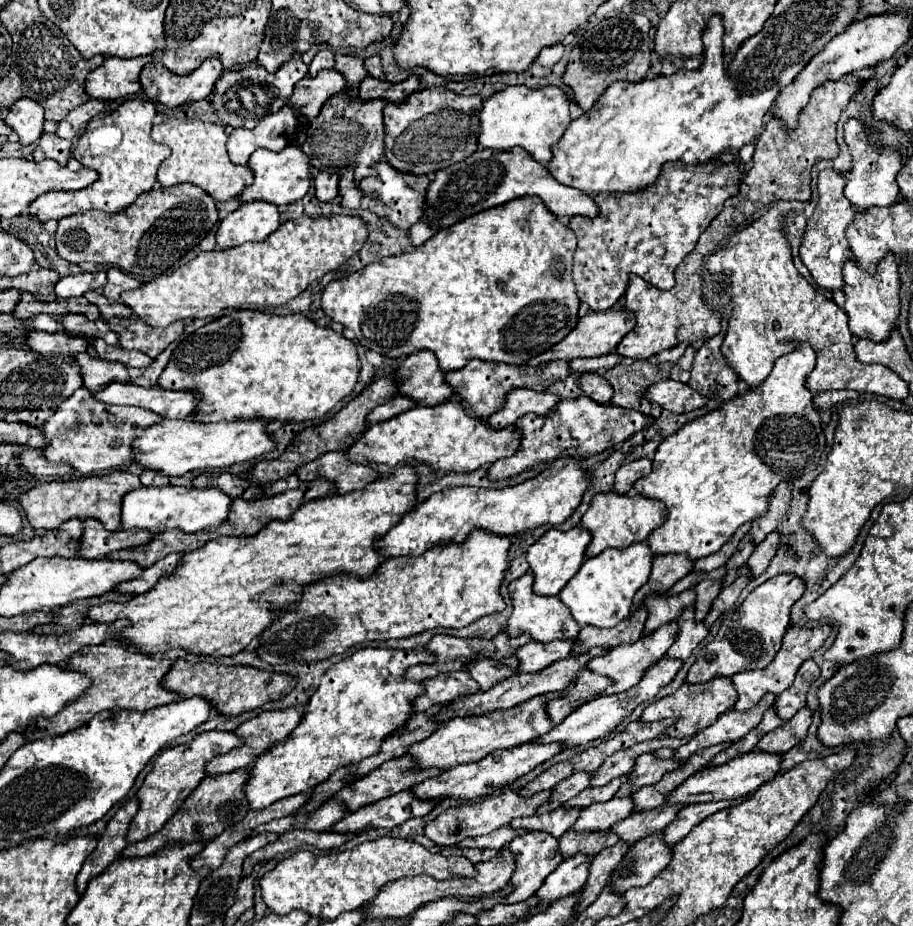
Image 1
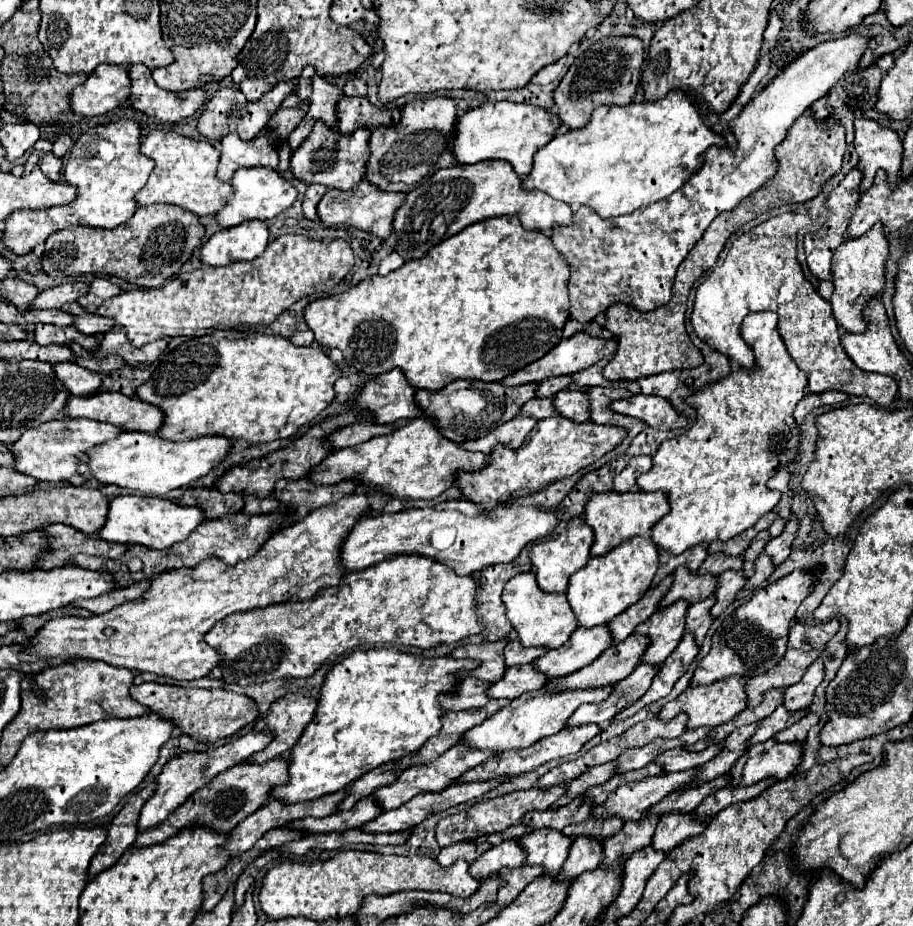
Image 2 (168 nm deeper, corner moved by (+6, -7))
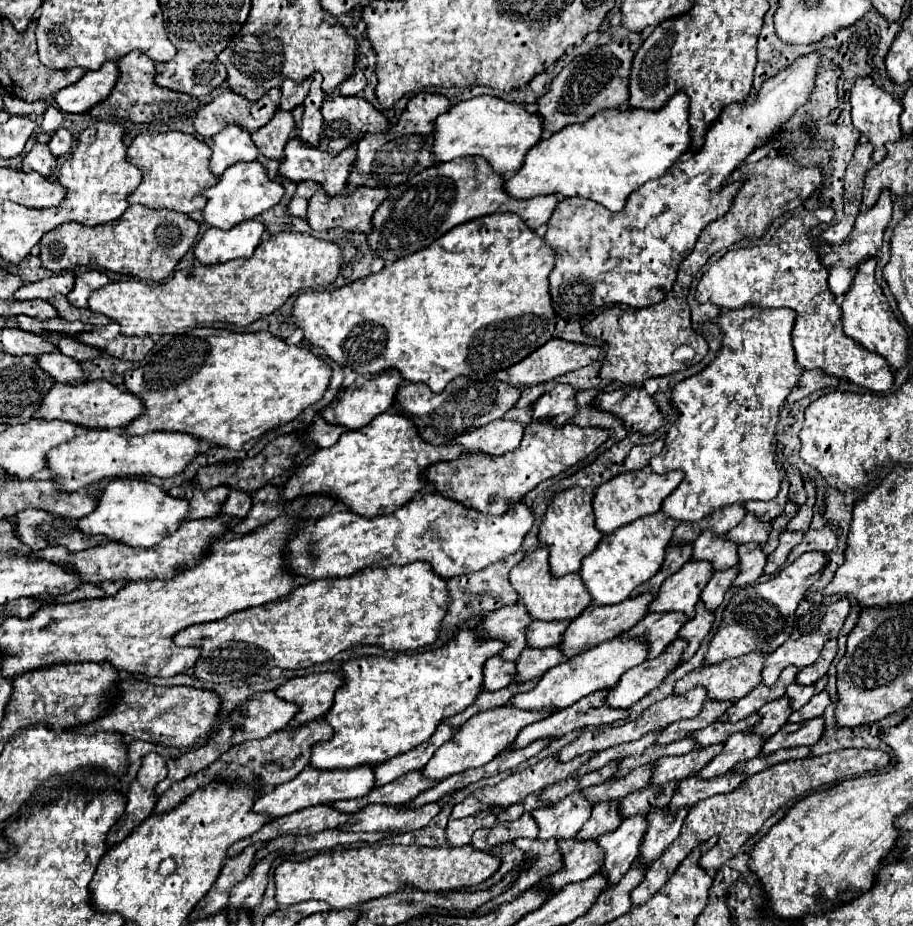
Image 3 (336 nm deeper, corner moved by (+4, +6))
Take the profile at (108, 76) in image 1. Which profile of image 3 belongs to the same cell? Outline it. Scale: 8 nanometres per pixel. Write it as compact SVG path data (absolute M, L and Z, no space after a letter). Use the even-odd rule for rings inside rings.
M108 61L98 71L88 71L72 87L60 89L54 95L54 103L64 113L86 113L96 103L104 101L116 85L116 63Z

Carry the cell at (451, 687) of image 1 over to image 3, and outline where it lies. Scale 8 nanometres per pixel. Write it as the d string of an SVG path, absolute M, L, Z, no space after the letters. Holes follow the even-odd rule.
M500 655L490 657L484 665L484 691L498 691L514 683L516 661L504 661Z

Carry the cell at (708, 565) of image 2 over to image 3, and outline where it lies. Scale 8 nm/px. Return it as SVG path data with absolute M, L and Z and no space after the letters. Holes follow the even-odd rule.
M746 513L746 517L732 531L728 531L726 535L738 545L744 545L744 543L766 543L770 529L772 529L770 521L762 521L754 513Z

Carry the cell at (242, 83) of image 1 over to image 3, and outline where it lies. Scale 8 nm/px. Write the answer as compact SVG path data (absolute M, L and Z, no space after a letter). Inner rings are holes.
M280 89L268 91L260 101L248 103L232 91L224 91L212 103L200 107L194 115L194 129L202 137L212 137L226 125L238 125L246 131L256 131L264 127L276 113L280 103Z

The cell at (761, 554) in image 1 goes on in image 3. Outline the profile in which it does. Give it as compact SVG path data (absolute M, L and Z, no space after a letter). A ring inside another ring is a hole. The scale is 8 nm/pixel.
M806 479L804 487L806 487L806 493L808 493L808 499L800 507L800 511L790 519L790 523L788 523L790 531L802 531L802 533L806 533L808 527L810 527L810 521L812 521L812 509L814 509L814 503L816 503L816 493L814 493L814 485L812 485L810 479Z

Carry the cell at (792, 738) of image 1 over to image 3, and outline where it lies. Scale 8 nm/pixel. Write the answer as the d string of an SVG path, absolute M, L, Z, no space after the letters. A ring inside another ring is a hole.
M822 691L822 693L814 695L810 699L810 703L806 703L802 709L794 711L788 721L790 723L800 723L800 721L808 721L808 719L814 719L814 717L820 717L828 705L830 705L830 695L828 695L828 691Z

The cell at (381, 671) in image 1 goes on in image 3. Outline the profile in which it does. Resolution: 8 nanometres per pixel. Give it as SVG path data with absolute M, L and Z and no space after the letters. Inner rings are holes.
M462 627L454 639L444 647L422 651L422 653L398 653L386 657L358 657L344 663L346 683L336 691L332 709L324 715L334 727L334 737L326 743L316 743L312 747L310 765L322 771L330 769L352 769L364 763L384 763L400 753L406 753L420 743L428 741L440 721L470 707L482 693L484 663L486 659L498 655L506 645L500 639L482 637L478 627Z

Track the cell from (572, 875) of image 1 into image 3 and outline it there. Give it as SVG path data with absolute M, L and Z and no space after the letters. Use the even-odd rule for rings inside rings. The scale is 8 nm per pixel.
M598 801L592 805L592 815L584 823L584 827L578 831L576 839L598 839L604 833L610 833L620 823L620 803L618 801Z

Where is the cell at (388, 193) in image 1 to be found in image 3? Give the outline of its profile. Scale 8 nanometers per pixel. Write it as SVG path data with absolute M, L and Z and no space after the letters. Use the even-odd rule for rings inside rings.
M358 187L352 195L342 195L332 199L328 199L324 191L318 191L308 201L306 221L310 229L316 231L340 227L344 231L368 233L370 227L368 219L372 217L372 211L376 211L384 195L388 195L386 189L374 189L374 187Z

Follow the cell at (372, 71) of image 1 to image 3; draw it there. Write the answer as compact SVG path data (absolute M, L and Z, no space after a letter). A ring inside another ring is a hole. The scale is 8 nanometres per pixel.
M356 67L354 73L350 75L350 79L344 81L344 83L338 87L338 93L340 93L342 97L354 97L354 95L358 95L358 93L364 89L364 85L366 85L366 77L364 77L364 73Z

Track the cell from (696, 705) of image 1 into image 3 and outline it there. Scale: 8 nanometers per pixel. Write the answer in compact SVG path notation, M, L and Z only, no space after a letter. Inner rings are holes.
M756 651L756 653L748 653L742 657L734 657L716 665L702 665L700 669L684 675L678 683L674 693L682 695L694 687L704 687L708 691L710 699L720 699L720 701L738 701L740 697L748 695L756 685L762 683L762 667L764 667L764 653Z

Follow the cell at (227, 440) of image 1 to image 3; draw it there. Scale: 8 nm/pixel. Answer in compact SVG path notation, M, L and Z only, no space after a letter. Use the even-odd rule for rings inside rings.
M82 431L74 439L56 445L46 455L46 467L52 471L52 479L58 491L76 491L88 487L106 477L174 477L196 457L198 439L184 433L148 433L142 437L128 437L118 431Z

